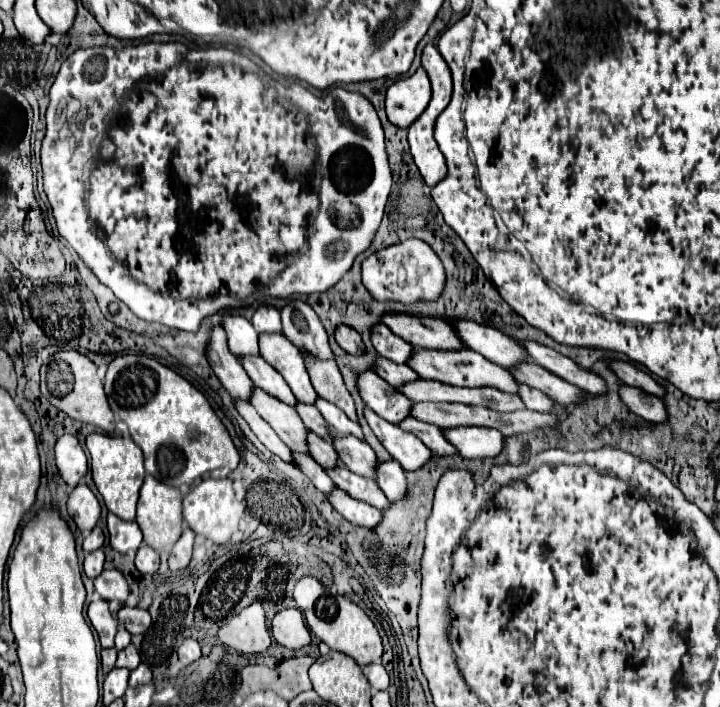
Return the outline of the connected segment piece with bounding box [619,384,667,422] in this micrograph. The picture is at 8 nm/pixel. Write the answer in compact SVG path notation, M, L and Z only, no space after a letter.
M627 384L619 386L619 396L623 400L623 404L627 404L627 408L631 412L635 412L637 416L651 420L651 422L663 422L663 416L667 416L661 398L653 396L653 394L645 394L639 388L631 388Z

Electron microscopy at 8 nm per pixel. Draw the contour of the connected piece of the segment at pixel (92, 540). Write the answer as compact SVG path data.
M95 526L95 528L91 530L91 534L85 538L85 542L83 542L83 550L85 550L85 554L89 554L89 552L99 550L101 546L103 546L103 532L101 532L99 526Z

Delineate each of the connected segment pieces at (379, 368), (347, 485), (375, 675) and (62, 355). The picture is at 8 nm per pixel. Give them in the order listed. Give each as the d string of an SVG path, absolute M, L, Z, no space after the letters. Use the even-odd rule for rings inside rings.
M377 356L373 370L391 386L407 384L407 382L419 378L419 376L415 376L415 372L411 372L411 368L407 368L407 364L393 364L391 360L387 360L383 356Z
M335 466L331 470L325 470L329 474L329 478L339 486L343 488L351 498L355 500L361 500L361 502L367 502L379 510L385 510L391 502L383 496L383 492L377 488L377 484L371 480L371 478L363 478L363 476L357 476L353 474L351 470L343 468L343 466Z
M379 662L367 664L363 668L363 674L369 680L369 684L373 686L373 690L387 690L389 688L389 674L383 668L383 664L379 664Z
M77 350L55 352L51 356L45 382L47 382L47 390L49 390L49 402L55 408L59 408L73 420L95 424L105 432L115 430L115 416L107 404L107 396L103 392L103 382L97 378L97 368L87 356L79 354Z

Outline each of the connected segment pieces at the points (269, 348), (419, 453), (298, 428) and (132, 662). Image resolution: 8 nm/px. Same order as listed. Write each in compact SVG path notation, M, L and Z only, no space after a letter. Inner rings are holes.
M261 334L259 336L259 356L269 362L289 384L295 398L305 404L315 402L315 390L309 382L301 352L283 334Z
M363 408L363 416L369 424L369 428L375 432L379 442L385 446L385 450L407 470L421 468L433 454L419 438L415 438L409 432L403 432L399 426L375 416L371 408Z
M253 388L253 394L251 394L251 400L253 408L259 412L259 416L277 432L277 436L295 452L305 452L309 454L307 450L307 444L303 440L305 436L305 424L301 424L299 420L299 414L295 412L293 406L277 400L275 396L263 392L261 388Z
M127 646L123 652L117 654L117 668L127 668L127 670L135 670L139 666L139 654L135 650L135 646Z

